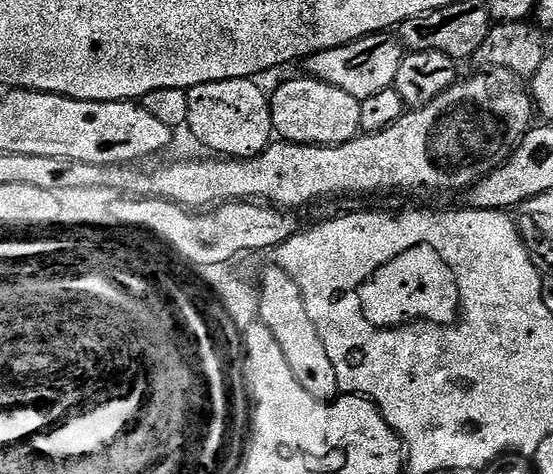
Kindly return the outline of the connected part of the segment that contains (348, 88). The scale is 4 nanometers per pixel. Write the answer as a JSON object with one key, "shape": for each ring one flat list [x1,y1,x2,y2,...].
{"shape":[[385,31,371,33,342,47,330,47,326,51,311,53,303,62,302,68,307,76,317,77,322,83,330,83,341,91,346,91,346,95,354,95,362,102,368,96,395,86,398,67,402,67,405,54,406,50,401,45,399,36]]}

